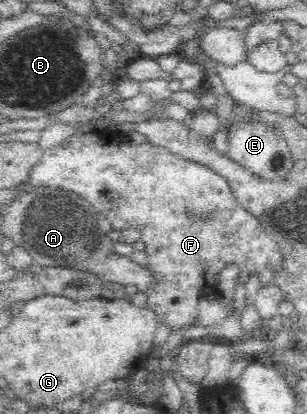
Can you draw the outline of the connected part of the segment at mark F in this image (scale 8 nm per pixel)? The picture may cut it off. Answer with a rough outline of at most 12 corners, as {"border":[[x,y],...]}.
{"border":[[117,125],[72,134],[32,187],[140,233],[171,334],[228,264],[285,268],[224,175]]}

